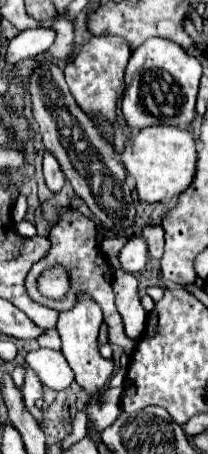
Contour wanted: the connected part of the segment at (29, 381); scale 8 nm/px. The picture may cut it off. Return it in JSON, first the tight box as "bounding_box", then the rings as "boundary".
{"bounding_box":[20,364,44,412],"boundary":[[[24,364],[24,370],[26,370],[26,374],[24,374],[24,384],[22,384],[20,390],[22,390],[22,396],[24,396],[26,408],[32,412],[32,404],[34,404],[38,398],[42,398],[44,386],[42,386],[38,374],[36,374],[28,364]]]}

